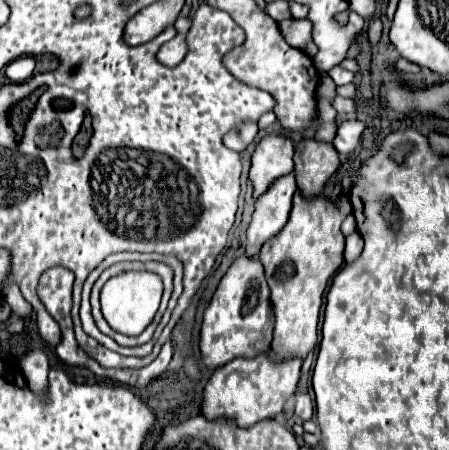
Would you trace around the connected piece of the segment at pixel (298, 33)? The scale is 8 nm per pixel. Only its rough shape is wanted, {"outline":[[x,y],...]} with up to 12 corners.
{"outline":[[309,19],[279,22],[289,46],[311,58],[318,52]]}

